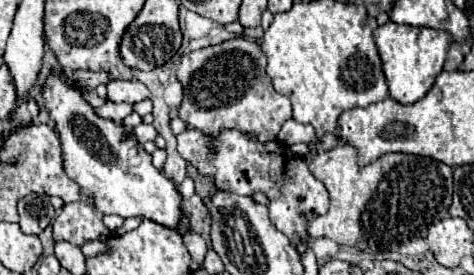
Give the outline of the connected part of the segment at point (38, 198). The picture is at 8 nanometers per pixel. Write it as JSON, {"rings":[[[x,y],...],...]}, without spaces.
{"rings":[[[28,194],[18,202],[20,228],[24,234],[40,234],[54,218],[54,206],[46,194]]]}

